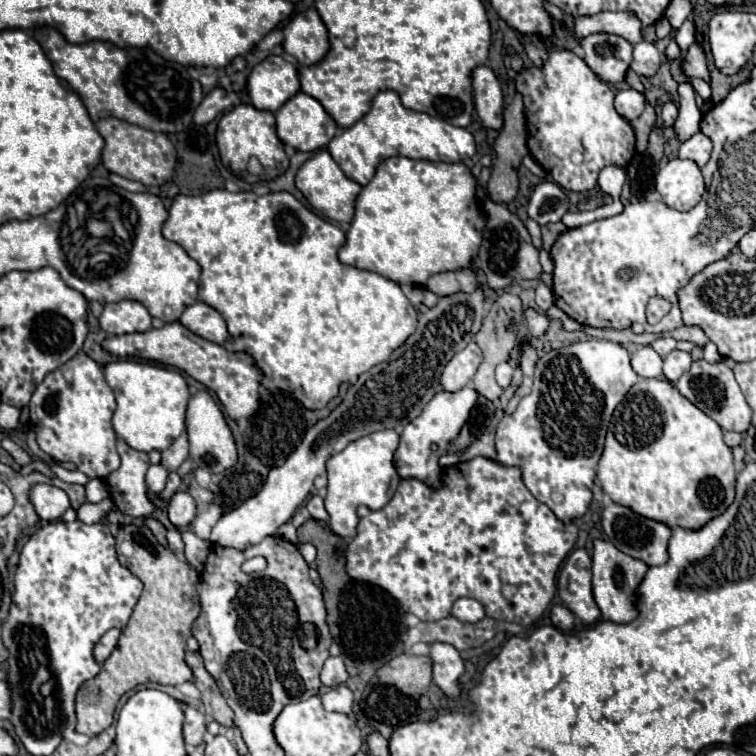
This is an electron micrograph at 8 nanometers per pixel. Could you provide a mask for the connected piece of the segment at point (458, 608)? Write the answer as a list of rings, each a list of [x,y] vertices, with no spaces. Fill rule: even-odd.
[[[461,597],[453,603],[453,617],[457,617],[459,621],[465,621],[465,623],[477,623],[485,617],[485,609],[477,599]]]

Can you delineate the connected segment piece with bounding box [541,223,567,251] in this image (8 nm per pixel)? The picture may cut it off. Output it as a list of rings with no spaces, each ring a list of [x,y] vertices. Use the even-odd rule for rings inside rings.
[[[551,223],[551,225],[541,227],[541,233],[543,233],[543,247],[549,251],[551,245],[557,241],[557,237],[559,237],[565,229],[567,229],[567,227],[561,225],[561,223]]]

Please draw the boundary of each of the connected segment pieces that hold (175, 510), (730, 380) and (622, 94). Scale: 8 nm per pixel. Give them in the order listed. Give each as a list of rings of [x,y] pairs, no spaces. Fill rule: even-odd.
[[[177,491],[169,501],[169,521],[175,527],[185,529],[193,521],[193,517],[195,517],[195,499],[187,491]]]
[[[693,361],[691,369],[675,383],[675,387],[679,389],[679,393],[689,399],[695,407],[699,407],[703,413],[707,413],[723,431],[737,431],[737,433],[745,433],[749,423],[751,423],[751,407],[747,405],[735,377],[733,371],[723,363],[707,363],[707,361]]]
[[[623,89],[623,91],[617,91],[615,95],[615,109],[627,121],[633,121],[635,117],[639,117],[645,105],[647,105],[645,95],[635,89]]]

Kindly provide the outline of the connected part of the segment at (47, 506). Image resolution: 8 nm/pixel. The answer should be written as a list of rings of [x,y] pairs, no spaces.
[[[35,485],[29,495],[37,515],[43,521],[57,521],[69,507],[67,493],[53,485]]]

